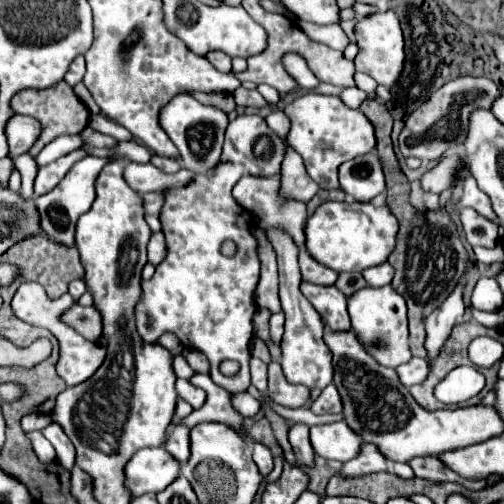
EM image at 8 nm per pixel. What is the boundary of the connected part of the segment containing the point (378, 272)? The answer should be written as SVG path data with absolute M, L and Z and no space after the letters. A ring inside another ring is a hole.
M381 264L381 266L373 266L373 268L367 268L365 272L363 272L363 278L367 280L367 284L369 286L373 286L373 288L381 288L381 286L387 286L387 284L391 284L391 280L393 280L393 268L391 268L391 264Z

